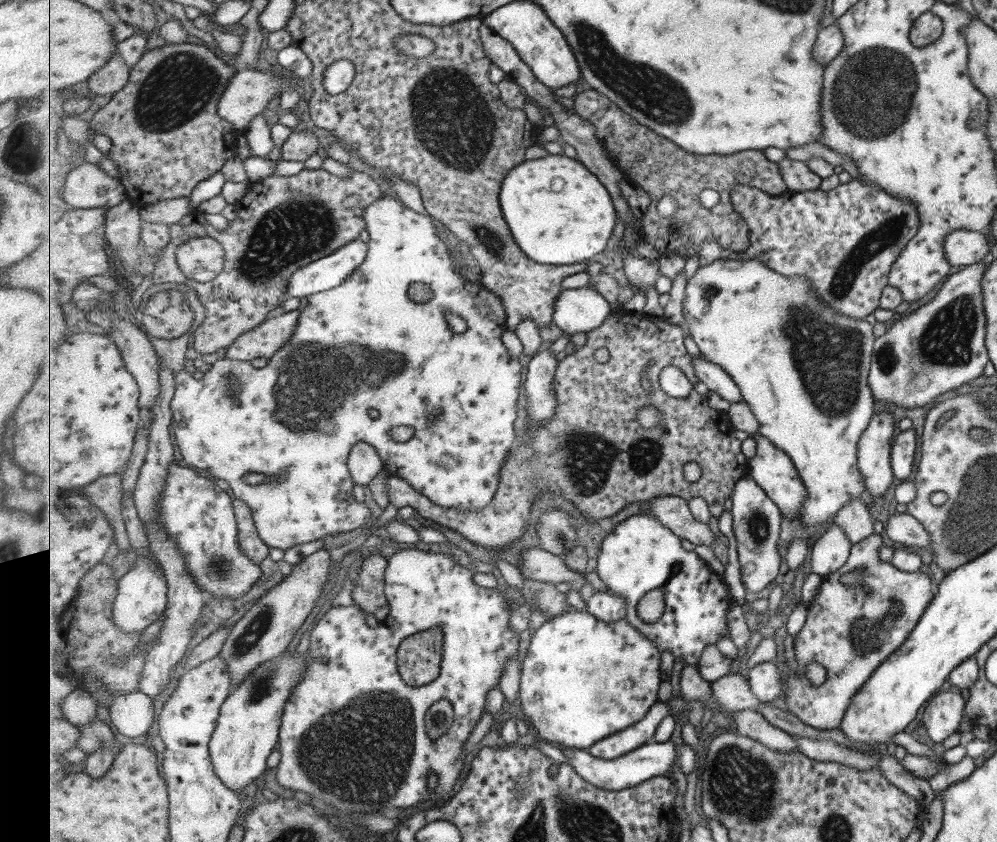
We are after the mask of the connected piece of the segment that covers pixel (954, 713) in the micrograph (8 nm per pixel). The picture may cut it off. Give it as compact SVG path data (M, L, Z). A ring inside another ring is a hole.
M949 689L941 693L933 695L933 698L927 702L924 713L921 714L921 726L926 730L925 737L928 741L942 742L950 734L956 732L963 716L964 701L960 693L957 690Z

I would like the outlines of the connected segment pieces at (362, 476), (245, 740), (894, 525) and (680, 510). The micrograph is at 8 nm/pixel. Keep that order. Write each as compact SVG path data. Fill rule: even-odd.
M359 442L351 449L348 463L355 484L359 486L371 484L385 469L382 455L367 442Z
M295 650L293 654L289 654L289 652L284 653L281 657L275 658L274 661L270 661L262 665L261 667L255 669L248 678L246 678L237 688L232 690L231 696L227 698L227 701L223 703L223 707L221 709L221 716L219 717L219 722L215 732L213 733L211 742L210 742L210 752L211 752L211 763L213 763L213 768L215 769L215 774L233 791L242 795L243 790L251 784L251 782L256 781L261 774L266 774L269 770L267 768L267 758L271 756L271 752L275 750L275 746L279 744L280 741L280 728L282 722L283 713L285 713L287 702L291 700L291 693L294 692L295 689L298 688L299 683L303 683L303 678L307 676L307 668L311 666L311 655L309 655L309 650L305 652L304 655L295 656Z
M897 513L891 515L885 526L885 534L889 540L905 546L925 548L930 552L930 538L923 527L910 514Z
M663 495L650 501L650 514L656 516L681 538L695 545L715 546L715 534L707 523L697 520L683 497Z

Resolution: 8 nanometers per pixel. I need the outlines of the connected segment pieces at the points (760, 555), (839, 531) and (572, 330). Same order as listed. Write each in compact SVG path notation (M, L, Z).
M750 474L737 482L731 499L733 532L737 540L737 552L741 564L741 582L749 591L761 592L771 582L775 582L781 568L783 555L777 552L777 542L781 536L784 514L780 506Z
M833 522L825 532L813 542L809 568L812 573L824 577L841 568L849 558L851 544L844 530Z
M590 284L577 289L565 289L559 295L553 322L570 337L577 332L588 333L599 328L611 313L607 298L603 298Z

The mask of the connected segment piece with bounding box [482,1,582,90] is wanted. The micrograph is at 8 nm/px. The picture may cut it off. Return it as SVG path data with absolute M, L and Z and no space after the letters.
M515 1L483 16L482 19L494 28L495 32L513 43L538 80L550 89L563 88L581 80L582 70L570 42L542 6L531 1Z

